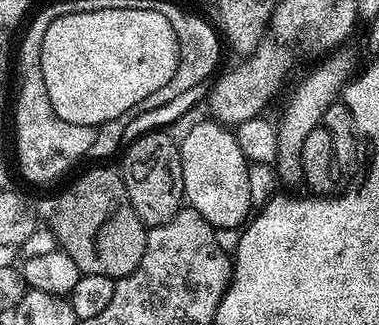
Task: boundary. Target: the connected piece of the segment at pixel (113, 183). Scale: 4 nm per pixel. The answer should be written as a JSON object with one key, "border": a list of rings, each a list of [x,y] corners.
{"border":[[[118,168],[91,169],[81,174],[60,195],[49,227],[55,233],[58,248],[77,263],[80,274],[118,279],[132,273],[137,263],[141,263],[141,255],[145,255],[148,226],[143,224],[137,211],[133,211]]]}

